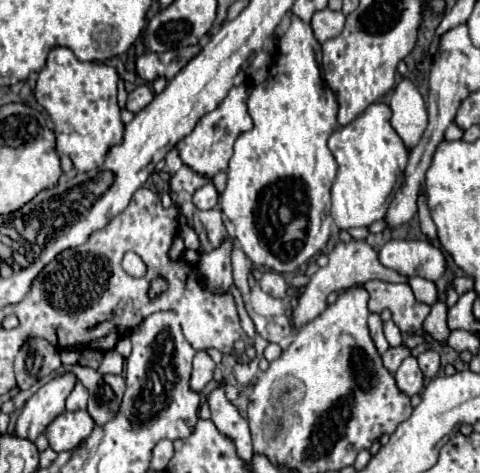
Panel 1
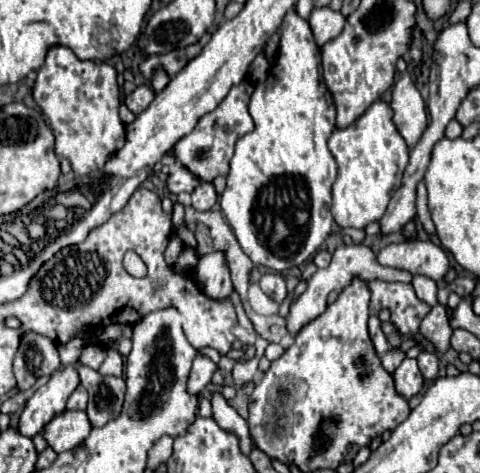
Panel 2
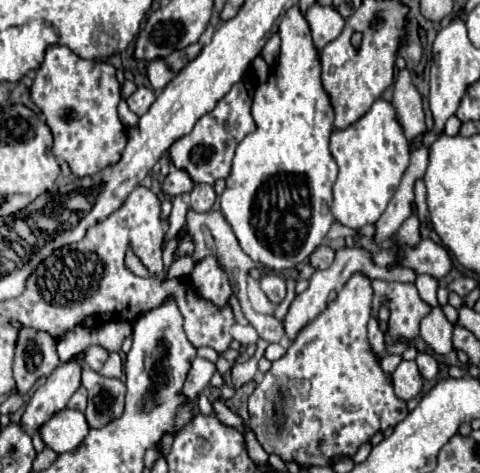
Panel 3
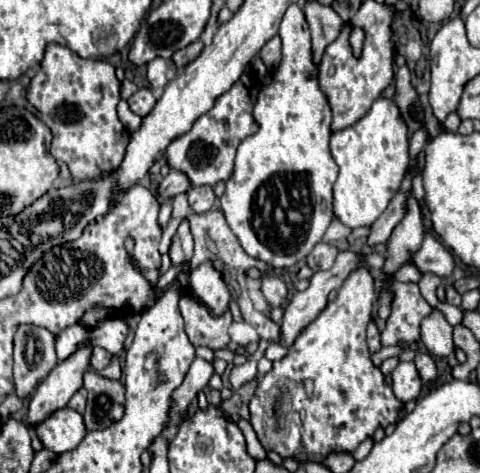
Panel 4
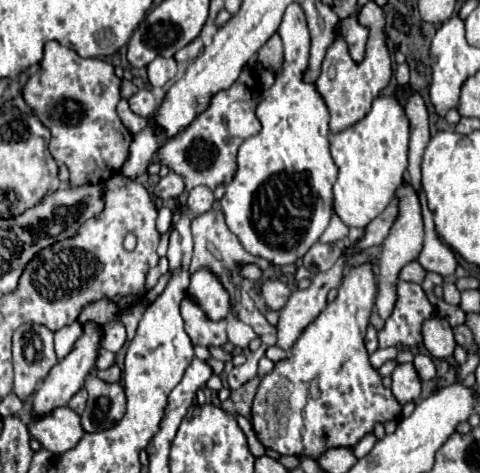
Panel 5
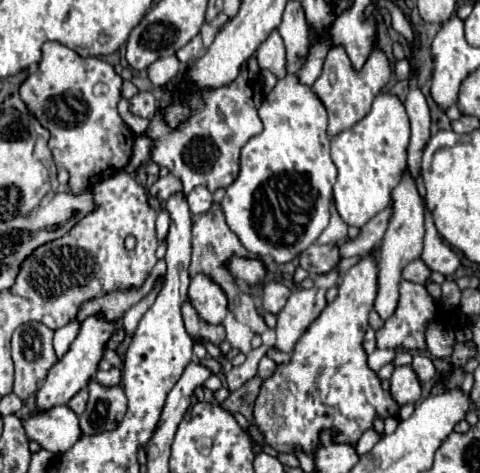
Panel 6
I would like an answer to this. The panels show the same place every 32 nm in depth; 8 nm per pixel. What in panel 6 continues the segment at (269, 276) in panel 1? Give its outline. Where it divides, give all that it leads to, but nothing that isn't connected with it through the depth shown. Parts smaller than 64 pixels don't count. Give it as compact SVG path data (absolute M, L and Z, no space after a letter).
M280 282L264 284L264 290L262 290L264 310L270 314L278 314L284 308L288 296L290 296L290 290L284 284L280 284Z

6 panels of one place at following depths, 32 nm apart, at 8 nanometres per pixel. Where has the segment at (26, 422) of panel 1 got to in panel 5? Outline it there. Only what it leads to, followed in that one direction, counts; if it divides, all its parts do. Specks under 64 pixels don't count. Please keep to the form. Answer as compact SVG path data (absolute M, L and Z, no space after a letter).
M96 322L82 324L82 336L76 340L72 352L50 370L46 380L34 392L32 416L42 416L42 414L48 414L50 410L54 410L58 406L66 406L68 404L68 400L84 386L86 376L96 370L96 358L98 358L98 350L100 350L102 338L104 338L104 334L102 334L102 326L100 324L96 324Z

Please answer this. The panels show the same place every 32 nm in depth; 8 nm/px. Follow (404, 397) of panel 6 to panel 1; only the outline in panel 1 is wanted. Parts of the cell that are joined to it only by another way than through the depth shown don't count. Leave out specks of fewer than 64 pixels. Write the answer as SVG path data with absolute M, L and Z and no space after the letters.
M408 356L400 364L400 368L396 370L394 378L396 378L398 390L404 392L406 396L414 396L414 394L418 394L424 388L424 376L422 376L422 372L418 368L416 358L412 358L412 356Z

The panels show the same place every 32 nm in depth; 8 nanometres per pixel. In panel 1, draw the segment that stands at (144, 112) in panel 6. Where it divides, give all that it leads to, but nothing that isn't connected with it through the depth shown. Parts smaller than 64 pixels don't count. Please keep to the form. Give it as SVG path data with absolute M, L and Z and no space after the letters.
M142 84L142 86L138 86L134 92L130 92L130 94L128 94L126 108L128 108L130 112L138 114L142 108L146 108L146 106L152 102L152 98L154 98L154 92L150 90L150 86Z

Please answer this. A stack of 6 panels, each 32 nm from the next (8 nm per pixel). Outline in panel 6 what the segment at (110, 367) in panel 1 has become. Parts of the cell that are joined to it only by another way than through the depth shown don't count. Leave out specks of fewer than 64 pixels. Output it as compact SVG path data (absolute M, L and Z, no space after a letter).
M112 368L112 370L108 370L108 372L98 370L94 378L96 378L96 382L98 382L98 384L102 384L102 386L110 388L110 386L118 386L118 384L120 384L122 374L120 374L120 370L118 370L118 368Z

